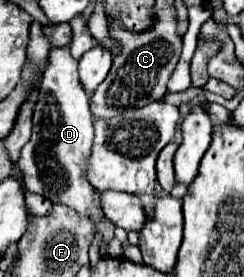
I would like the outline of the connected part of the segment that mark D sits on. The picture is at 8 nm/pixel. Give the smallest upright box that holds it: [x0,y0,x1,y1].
[20,49,114,257]

